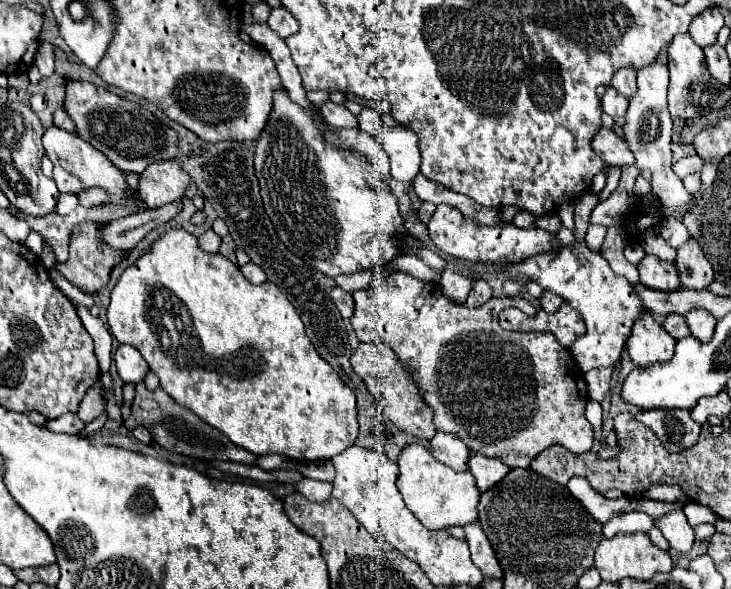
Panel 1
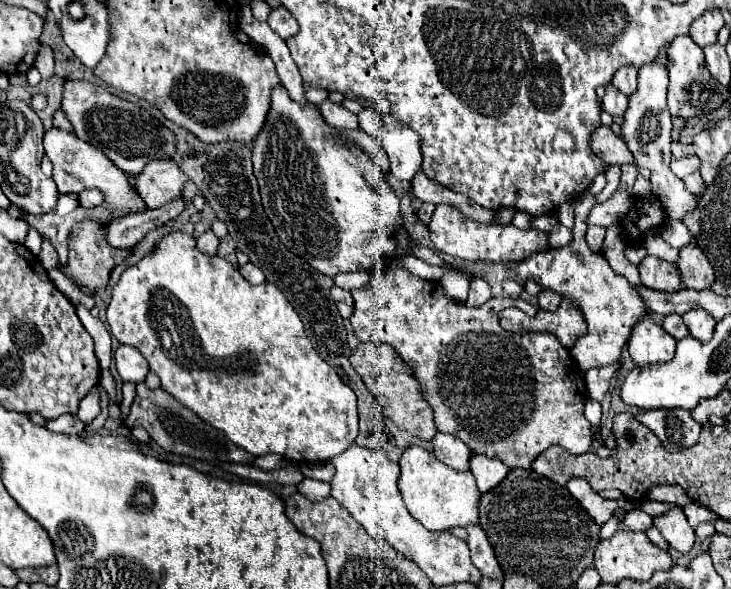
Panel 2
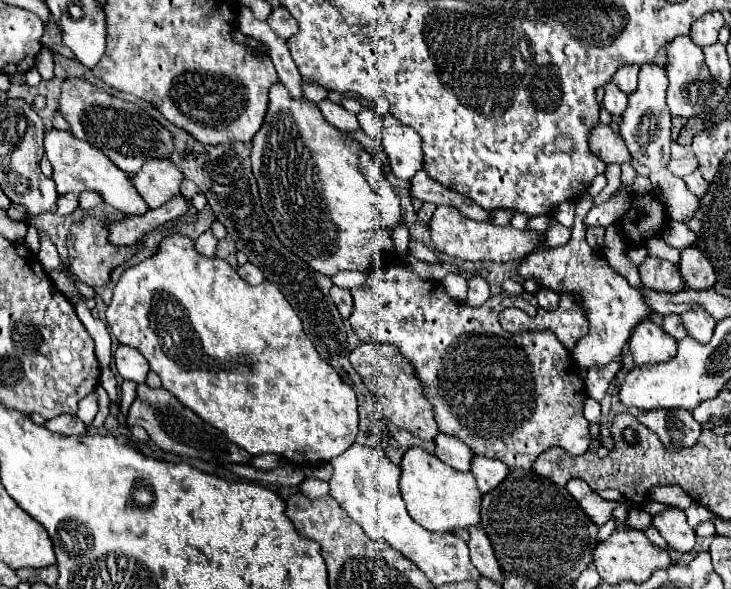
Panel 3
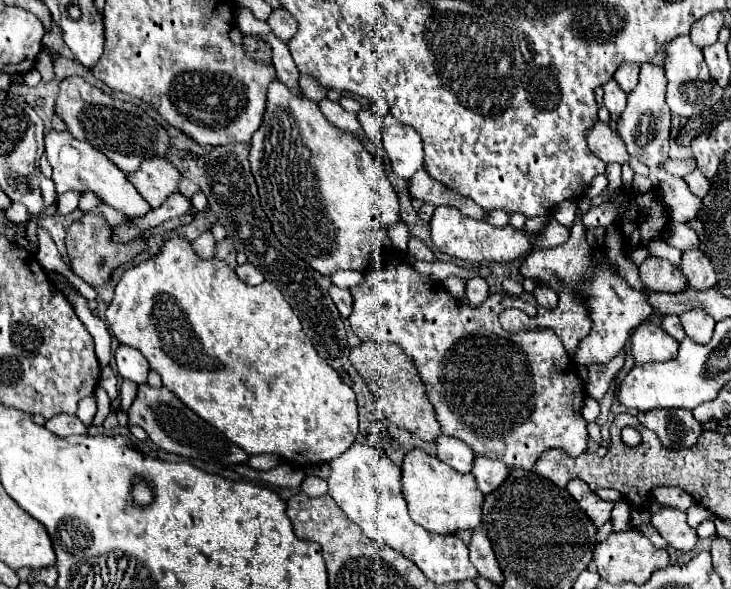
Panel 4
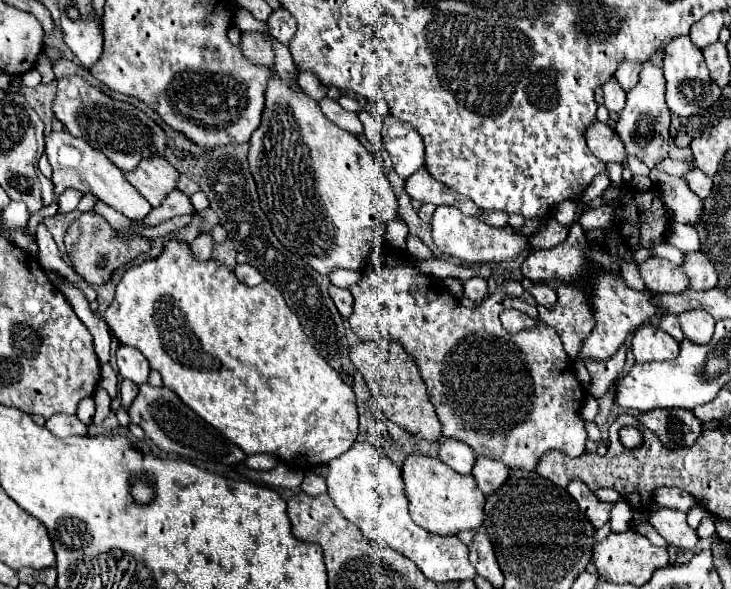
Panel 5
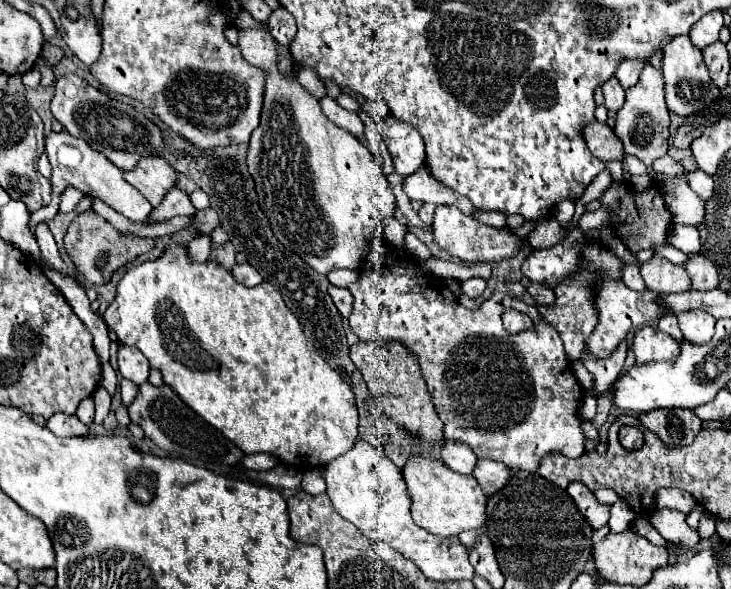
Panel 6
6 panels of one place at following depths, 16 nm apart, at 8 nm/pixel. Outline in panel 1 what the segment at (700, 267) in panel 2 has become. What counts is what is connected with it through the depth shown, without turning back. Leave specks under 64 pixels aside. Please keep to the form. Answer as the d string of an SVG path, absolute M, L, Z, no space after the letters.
M690 238L682 246L678 246L674 264L676 264L678 276L680 276L680 282L684 288L704 290L714 278L712 266L710 266L708 258L704 256L700 244L694 238Z

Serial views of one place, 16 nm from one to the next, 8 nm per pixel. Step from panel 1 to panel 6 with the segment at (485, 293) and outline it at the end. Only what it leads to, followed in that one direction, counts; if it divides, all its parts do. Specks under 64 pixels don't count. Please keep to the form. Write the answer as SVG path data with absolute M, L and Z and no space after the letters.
M468 278L464 284L462 284L462 292L468 296L468 298L472 298L472 300L476 300L476 298L482 298L482 294L484 294L484 290L486 290L486 280L484 278Z

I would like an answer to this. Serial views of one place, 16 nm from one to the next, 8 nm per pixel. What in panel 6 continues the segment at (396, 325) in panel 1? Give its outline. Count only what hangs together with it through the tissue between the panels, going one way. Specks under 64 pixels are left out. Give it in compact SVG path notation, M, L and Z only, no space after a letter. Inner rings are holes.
M388 242L374 244L366 260L368 264L360 270L360 280L348 288L354 296L354 310L348 322L360 340L394 340L414 352L436 412L444 424L444 438L468 444L478 458L498 460L512 470L526 472L536 472L540 458L552 450L570 458L582 456L586 450L586 434L580 420L584 394L562 348L560 336L552 326L540 320L536 306L496 290L480 308L464 308L458 298L448 292L442 280L424 276L406 264L384 268L382 262L390 260L388 254L384 256L384 250L390 252L390 246L392 244ZM510 308L528 314L534 320L534 328L508 334L502 326L500 314Z

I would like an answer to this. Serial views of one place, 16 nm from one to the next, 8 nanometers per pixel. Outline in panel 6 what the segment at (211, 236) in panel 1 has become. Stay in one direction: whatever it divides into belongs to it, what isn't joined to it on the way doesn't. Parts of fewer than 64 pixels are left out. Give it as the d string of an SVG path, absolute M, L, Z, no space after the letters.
M200 234L192 242L188 242L188 248L196 262L206 262L212 252L212 238L208 234Z

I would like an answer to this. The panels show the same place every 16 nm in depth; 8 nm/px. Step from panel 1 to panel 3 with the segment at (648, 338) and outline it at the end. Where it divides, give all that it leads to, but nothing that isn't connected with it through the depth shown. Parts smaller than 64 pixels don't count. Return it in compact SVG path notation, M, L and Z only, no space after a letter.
M644 318L640 324L636 324L628 340L628 348L636 366L664 362L676 356L676 340L650 318Z

